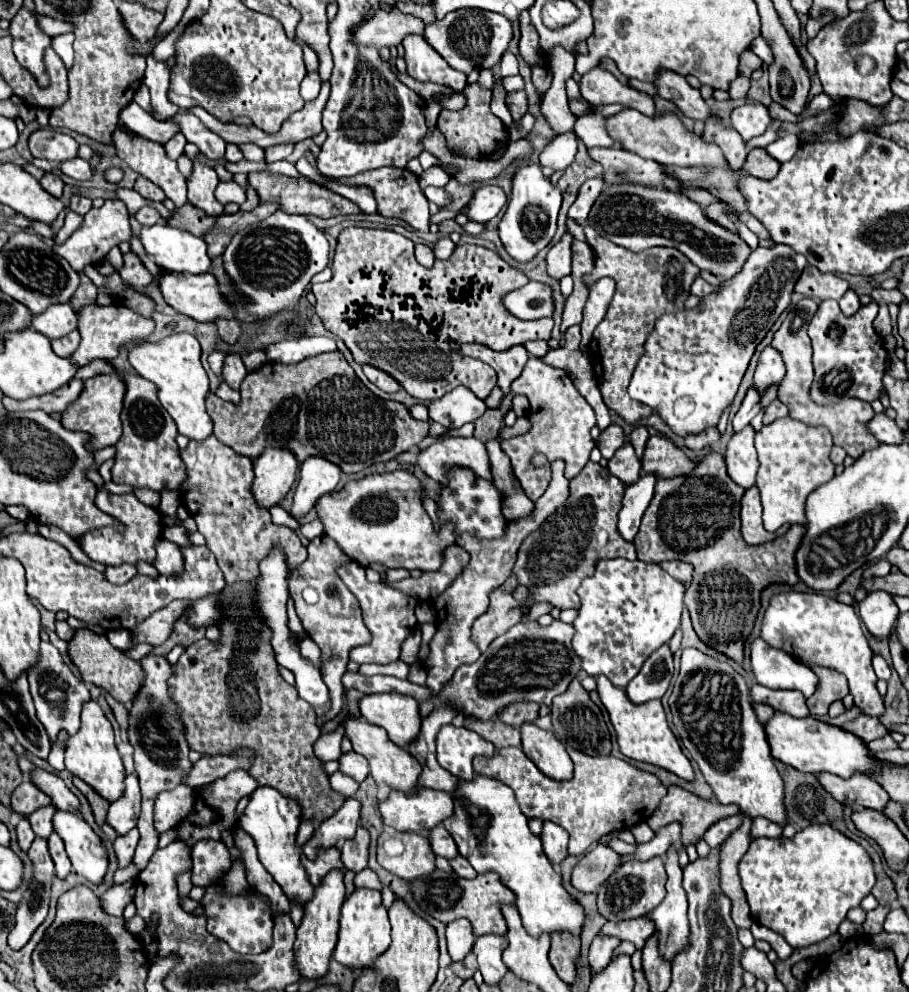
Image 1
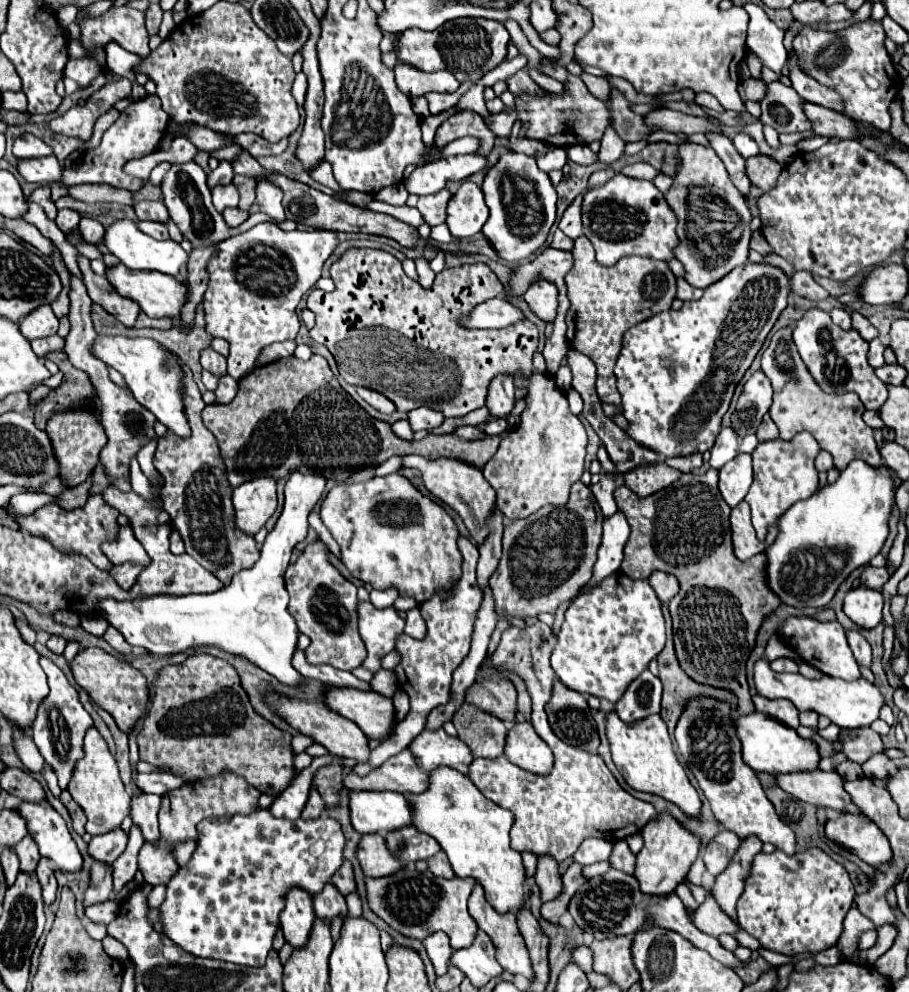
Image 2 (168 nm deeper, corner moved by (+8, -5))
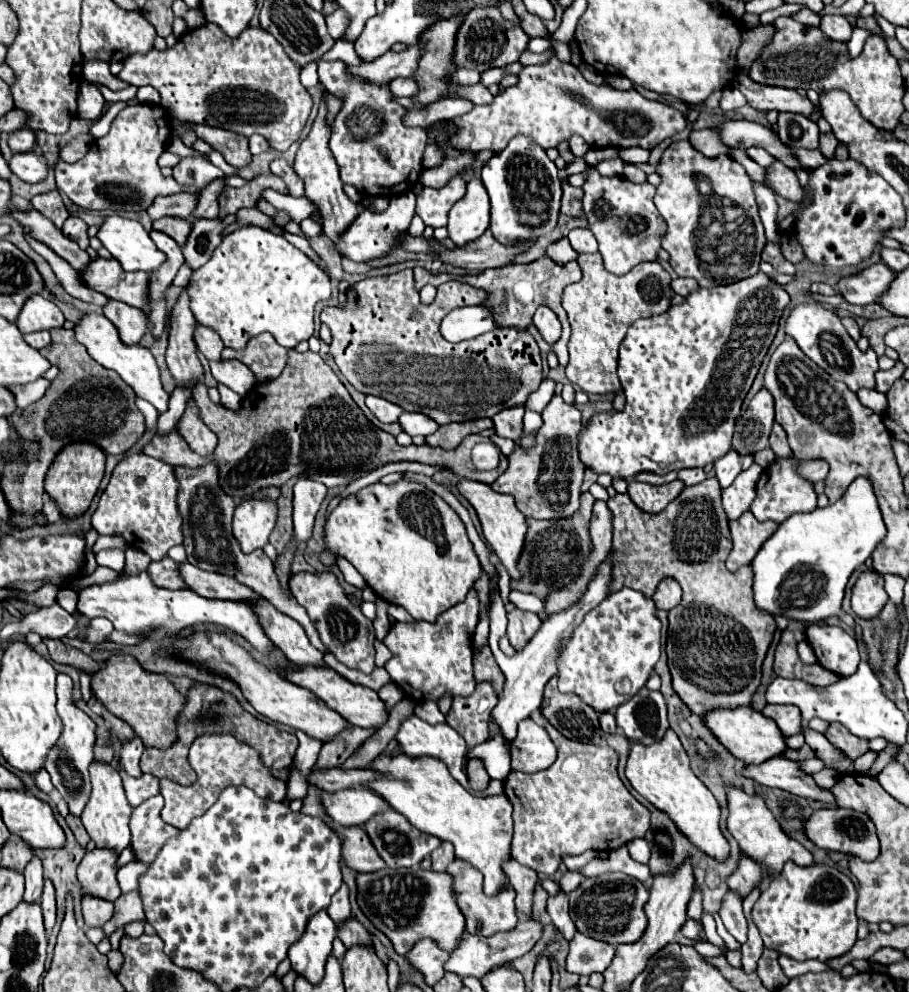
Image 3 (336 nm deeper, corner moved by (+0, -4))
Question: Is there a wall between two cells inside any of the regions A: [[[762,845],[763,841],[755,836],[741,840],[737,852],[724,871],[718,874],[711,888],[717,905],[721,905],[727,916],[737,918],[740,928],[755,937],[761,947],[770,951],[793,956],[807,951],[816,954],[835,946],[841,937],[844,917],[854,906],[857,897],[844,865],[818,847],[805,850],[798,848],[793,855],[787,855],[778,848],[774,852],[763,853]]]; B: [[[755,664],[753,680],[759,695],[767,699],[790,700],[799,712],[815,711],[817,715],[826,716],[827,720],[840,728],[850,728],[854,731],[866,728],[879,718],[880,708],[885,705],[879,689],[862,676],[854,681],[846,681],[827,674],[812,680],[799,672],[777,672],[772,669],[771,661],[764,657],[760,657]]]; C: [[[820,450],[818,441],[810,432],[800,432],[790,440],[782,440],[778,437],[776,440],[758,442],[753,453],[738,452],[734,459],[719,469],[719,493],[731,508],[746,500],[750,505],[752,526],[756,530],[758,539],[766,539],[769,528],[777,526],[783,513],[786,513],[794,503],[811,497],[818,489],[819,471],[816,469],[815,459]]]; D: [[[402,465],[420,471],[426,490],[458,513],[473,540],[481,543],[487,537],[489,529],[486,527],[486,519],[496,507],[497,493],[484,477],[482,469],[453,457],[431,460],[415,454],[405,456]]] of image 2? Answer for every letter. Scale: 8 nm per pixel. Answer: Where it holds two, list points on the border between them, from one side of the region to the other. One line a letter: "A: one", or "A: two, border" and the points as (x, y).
A: two, border (760, 851), (751, 860), (745, 876), (743, 889), (739, 894), (735, 907), (737, 917)
B: one
C: two, border (751, 454), (752, 482), (745, 494), (745, 499)
D: one

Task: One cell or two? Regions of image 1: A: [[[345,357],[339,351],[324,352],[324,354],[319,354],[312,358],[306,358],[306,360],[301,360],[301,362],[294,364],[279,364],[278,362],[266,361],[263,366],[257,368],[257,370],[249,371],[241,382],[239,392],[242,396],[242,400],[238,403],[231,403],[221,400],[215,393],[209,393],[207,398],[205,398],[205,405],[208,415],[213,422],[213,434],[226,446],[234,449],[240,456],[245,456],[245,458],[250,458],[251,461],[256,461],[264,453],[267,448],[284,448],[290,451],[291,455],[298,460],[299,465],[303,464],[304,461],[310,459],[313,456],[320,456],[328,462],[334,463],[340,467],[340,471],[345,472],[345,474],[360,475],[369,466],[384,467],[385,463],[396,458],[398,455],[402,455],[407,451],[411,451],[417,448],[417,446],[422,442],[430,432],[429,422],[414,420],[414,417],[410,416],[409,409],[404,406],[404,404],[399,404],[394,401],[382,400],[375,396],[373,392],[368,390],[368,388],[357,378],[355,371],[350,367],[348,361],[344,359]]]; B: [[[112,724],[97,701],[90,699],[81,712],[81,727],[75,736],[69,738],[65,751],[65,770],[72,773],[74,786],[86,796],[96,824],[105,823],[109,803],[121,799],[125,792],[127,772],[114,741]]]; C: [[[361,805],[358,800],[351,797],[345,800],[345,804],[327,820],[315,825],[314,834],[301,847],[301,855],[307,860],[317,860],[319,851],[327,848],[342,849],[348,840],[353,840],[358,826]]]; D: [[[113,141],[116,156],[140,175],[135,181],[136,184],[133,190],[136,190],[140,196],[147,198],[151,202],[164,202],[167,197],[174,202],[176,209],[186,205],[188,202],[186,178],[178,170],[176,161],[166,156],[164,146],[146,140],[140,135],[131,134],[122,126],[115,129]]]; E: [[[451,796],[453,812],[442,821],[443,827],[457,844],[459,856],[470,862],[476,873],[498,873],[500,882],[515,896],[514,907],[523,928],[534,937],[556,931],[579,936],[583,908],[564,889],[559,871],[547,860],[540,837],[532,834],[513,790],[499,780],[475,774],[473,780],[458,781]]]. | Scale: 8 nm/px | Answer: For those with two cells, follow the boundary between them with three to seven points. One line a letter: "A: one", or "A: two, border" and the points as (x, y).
A: one
B: two, border (74, 777), (77, 776), (83, 779), (108, 803)
C: one
D: two, border (140, 175), (155, 183), (167, 196)
E: one

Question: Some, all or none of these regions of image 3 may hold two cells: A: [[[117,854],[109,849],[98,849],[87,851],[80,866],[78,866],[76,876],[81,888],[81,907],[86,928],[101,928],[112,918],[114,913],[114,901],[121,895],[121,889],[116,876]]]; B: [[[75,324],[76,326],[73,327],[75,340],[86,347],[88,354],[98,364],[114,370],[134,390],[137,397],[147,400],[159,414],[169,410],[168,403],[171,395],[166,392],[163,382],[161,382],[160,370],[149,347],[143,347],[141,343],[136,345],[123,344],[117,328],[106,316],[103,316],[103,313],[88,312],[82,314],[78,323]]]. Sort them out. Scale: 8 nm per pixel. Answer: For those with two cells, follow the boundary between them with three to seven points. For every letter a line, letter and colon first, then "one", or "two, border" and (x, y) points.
A: two, border (82, 897), (91, 895), (108, 899), (112, 903)
B: one

